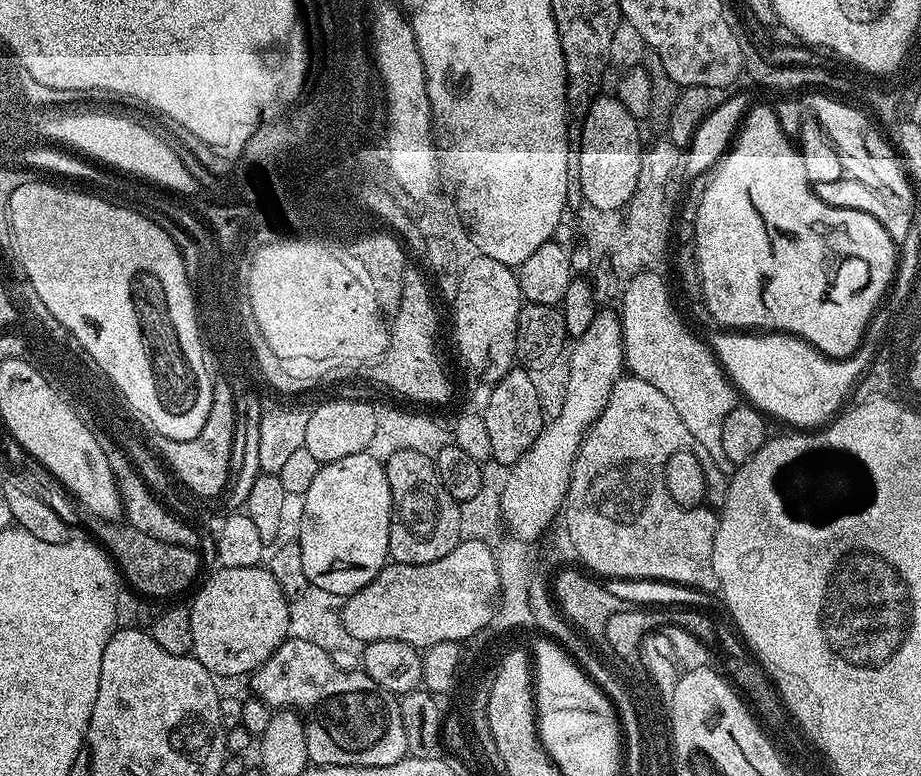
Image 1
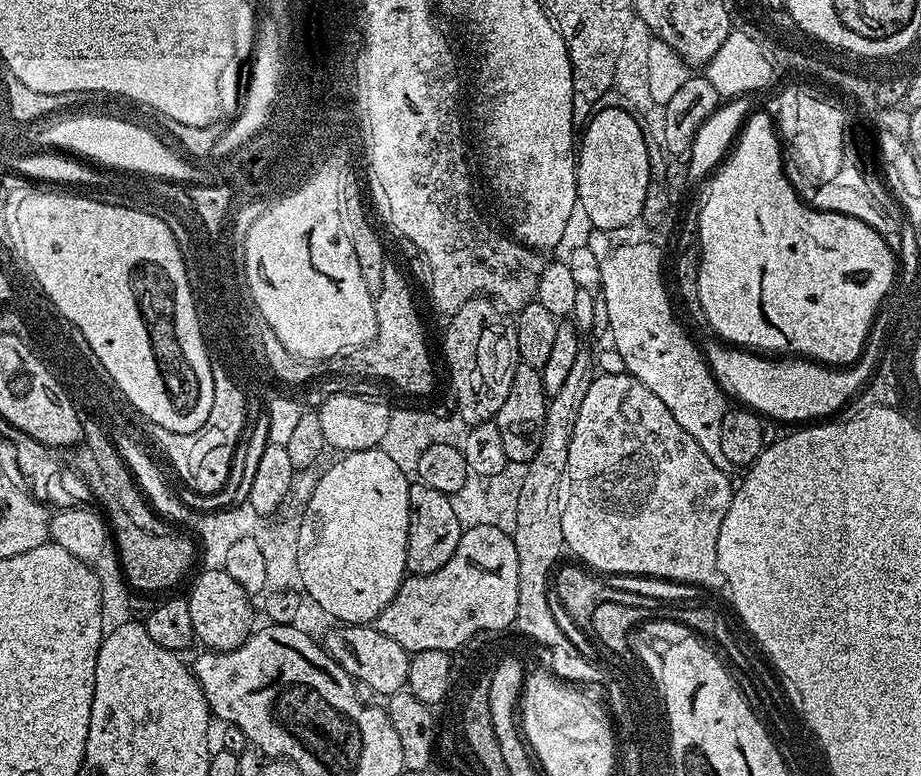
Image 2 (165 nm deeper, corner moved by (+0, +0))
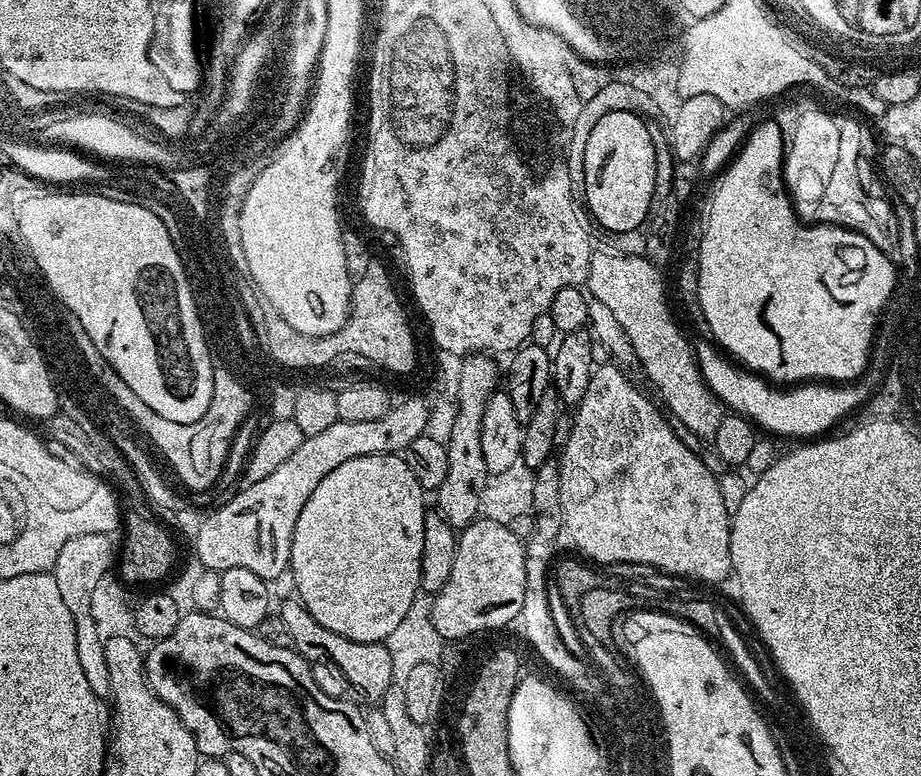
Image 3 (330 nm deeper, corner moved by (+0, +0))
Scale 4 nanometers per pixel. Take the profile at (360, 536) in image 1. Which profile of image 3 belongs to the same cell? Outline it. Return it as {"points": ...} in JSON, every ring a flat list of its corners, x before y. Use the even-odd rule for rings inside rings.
{"points":[[389,454,387,456,363,456,362,458,350,458,350,462,342,462,338,470,330,470,322,482,318,482,318,490,310,494,306,506,302,506,302,514,298,514,298,522,294,526,292,535,292,559,290,561,290,576,296,579,296,592,301,604,326,630,334,630,334,634,342,634,354,642,384,642,388,635,394,632,403,619,406,618,415,602,420,586,420,563,422,562,422,530,424,529,424,505,425,489,421,488,418,478,410,470,403,455]]}

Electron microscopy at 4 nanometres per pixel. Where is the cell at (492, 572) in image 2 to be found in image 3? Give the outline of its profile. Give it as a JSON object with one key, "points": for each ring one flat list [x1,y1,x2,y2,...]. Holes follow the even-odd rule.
{"points":[[476,518,459,533,454,570,442,586,443,596,436,601,436,622,448,636,500,624,510,616,519,617,526,585,525,541,511,532,507,524]]}

